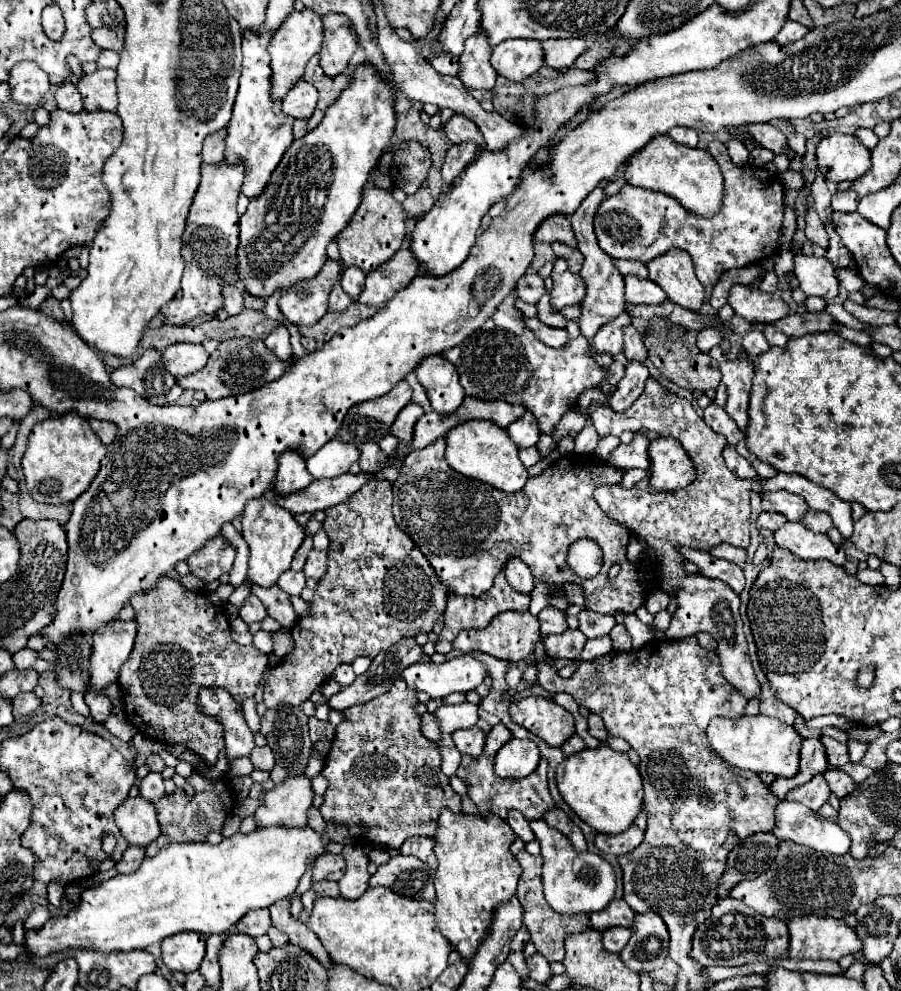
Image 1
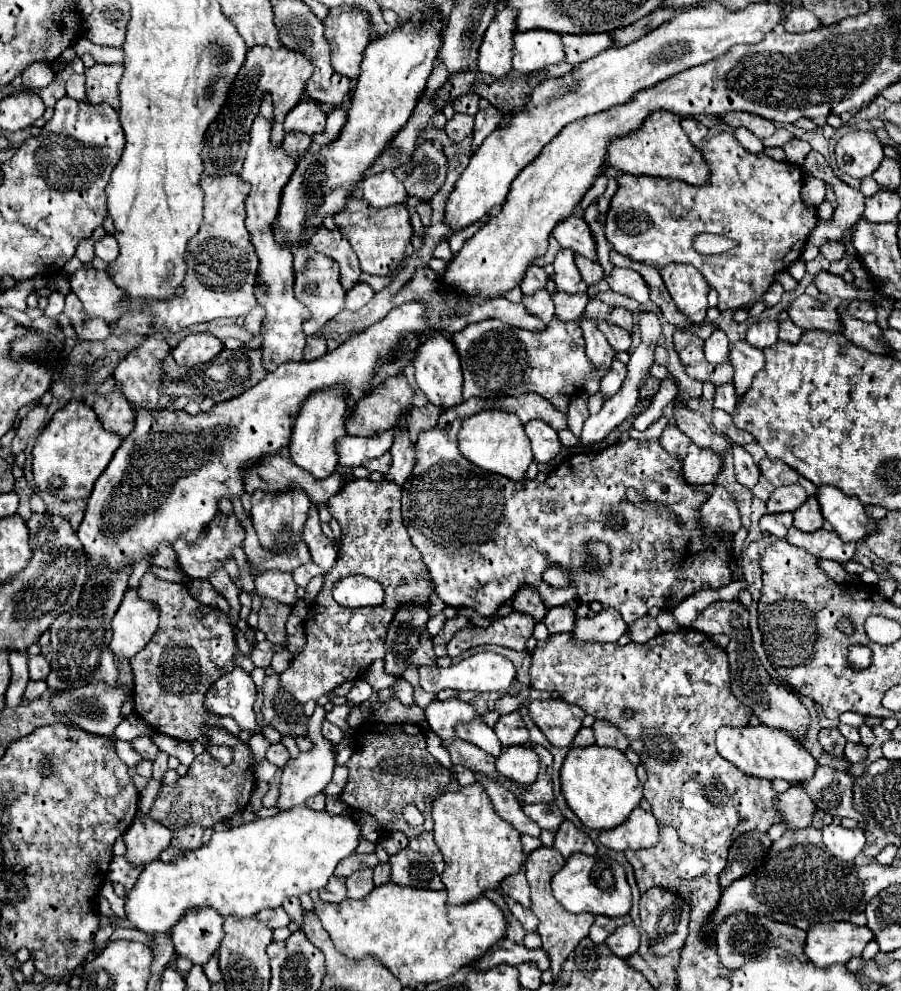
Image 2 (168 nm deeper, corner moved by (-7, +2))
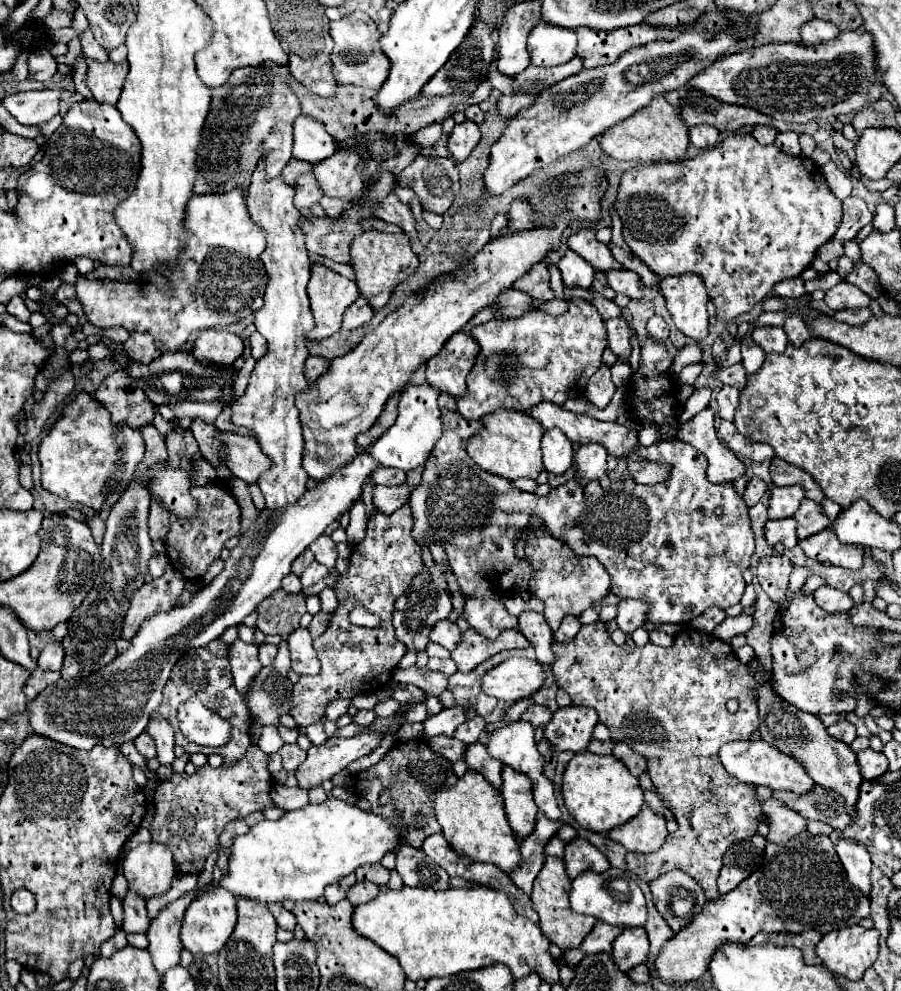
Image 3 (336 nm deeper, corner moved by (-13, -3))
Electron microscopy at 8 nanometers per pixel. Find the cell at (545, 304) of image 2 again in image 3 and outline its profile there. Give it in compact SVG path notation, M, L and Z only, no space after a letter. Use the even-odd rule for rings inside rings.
M516 289L504 291L504 293L496 299L496 303L502 307L502 309L500 309L500 317L504 317L504 319L518 319L520 315L526 315L528 311L536 309L536 307L532 305L532 297L520 293L520 291L516 291Z

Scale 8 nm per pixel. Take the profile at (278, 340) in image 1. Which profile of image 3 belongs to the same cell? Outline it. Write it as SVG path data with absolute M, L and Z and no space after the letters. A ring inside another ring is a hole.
M266 155L260 159L252 175L246 201L252 219L266 231L266 249L260 259L268 273L268 287L264 293L264 305L254 313L254 325L258 333L266 337L268 349L266 355L256 361L246 393L232 405L232 421L234 425L248 427L260 443L262 451L272 459L274 465L260 477L258 485L266 499L266 511L282 511L284 507L296 503L300 495L304 495L308 481L308 475L302 469L304 439L294 399L298 393L304 393L310 387L304 375L304 361L308 357L306 331L312 331L316 323L306 295L312 263L308 257L304 231L300 231L302 213L294 205L296 185L288 185L282 177L266 179L264 175Z

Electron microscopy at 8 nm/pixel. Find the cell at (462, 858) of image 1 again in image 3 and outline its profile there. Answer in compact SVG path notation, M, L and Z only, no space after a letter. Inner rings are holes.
M468 769L454 787L436 795L436 819L450 847L456 849L460 857L480 863L494 863L504 873L520 867L520 843L506 821L506 813L496 789L480 773Z

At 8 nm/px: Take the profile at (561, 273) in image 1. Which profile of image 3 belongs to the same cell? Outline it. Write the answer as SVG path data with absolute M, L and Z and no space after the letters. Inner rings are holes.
M568 249L560 259L558 267L562 271L562 281L568 289L574 289L574 287L590 289L594 279L594 267L588 261L584 261L580 255Z

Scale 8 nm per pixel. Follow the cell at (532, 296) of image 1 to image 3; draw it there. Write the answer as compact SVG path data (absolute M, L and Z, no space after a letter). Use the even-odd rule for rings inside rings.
M536 263L528 273L524 273L520 279L512 285L518 291L524 291L531 297L550 301L555 299L555 294L550 288L550 274L546 263Z

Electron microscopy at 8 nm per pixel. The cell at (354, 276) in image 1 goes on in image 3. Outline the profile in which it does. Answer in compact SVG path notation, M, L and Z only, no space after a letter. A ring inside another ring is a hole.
M358 297L344 313L344 321L342 321L342 329L356 329L362 327L364 323L368 323L374 317L374 309L368 307L368 301L364 297Z

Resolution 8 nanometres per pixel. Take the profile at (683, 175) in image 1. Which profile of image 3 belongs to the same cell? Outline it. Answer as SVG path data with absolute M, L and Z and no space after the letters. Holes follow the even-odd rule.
M656 95L656 99L652 99L652 103L644 109L640 109L636 115L616 123L614 127L610 127L608 131L604 131L600 145L604 149L604 153L608 153L610 157L618 159L618 161L648 161L648 163L678 163L678 161L686 161L686 153L688 153L688 145L690 145L690 135L688 135L688 127L682 123L678 111L662 97Z

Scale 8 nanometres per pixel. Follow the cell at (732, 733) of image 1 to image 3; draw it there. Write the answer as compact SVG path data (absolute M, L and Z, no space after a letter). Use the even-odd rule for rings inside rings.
M732 741L720 747L720 761L724 769L740 779L742 783L750 785L766 785L776 791L794 791L794 793L808 793L814 783L812 777L806 775L804 765L798 759L792 759L790 755L784 755L780 749L770 747L770 743L760 741Z

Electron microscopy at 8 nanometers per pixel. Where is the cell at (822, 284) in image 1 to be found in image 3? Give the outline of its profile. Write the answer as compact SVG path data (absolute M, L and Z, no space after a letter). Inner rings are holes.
M842 281L842 283L838 283L836 287L832 287L832 289L826 291L824 301L826 301L826 305L828 305L832 311L840 311L840 309L870 307L872 297L866 295L864 291L860 291L858 287Z

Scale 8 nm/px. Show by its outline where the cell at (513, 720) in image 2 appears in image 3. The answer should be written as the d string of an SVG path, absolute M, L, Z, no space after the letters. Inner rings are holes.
M532 705L532 707L528 707L528 711L522 713L520 719L532 723L532 727L534 727L534 731L536 731L536 741L540 741L540 739L544 739L542 729L544 729L544 725L548 723L550 717L552 717L552 713L550 713L546 707L542 707L542 705Z

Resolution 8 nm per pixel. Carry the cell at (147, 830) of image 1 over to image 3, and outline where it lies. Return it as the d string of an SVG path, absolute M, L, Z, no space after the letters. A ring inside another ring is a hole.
M156 841L140 843L132 851L128 851L122 859L120 869L128 879L130 889L142 893L144 897L154 897L168 891L170 881L176 873L172 851Z

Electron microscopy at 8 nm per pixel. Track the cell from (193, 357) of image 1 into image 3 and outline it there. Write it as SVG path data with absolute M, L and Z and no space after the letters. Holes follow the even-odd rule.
M202 331L194 341L192 355L202 365L232 365L244 351L244 339L226 331Z

